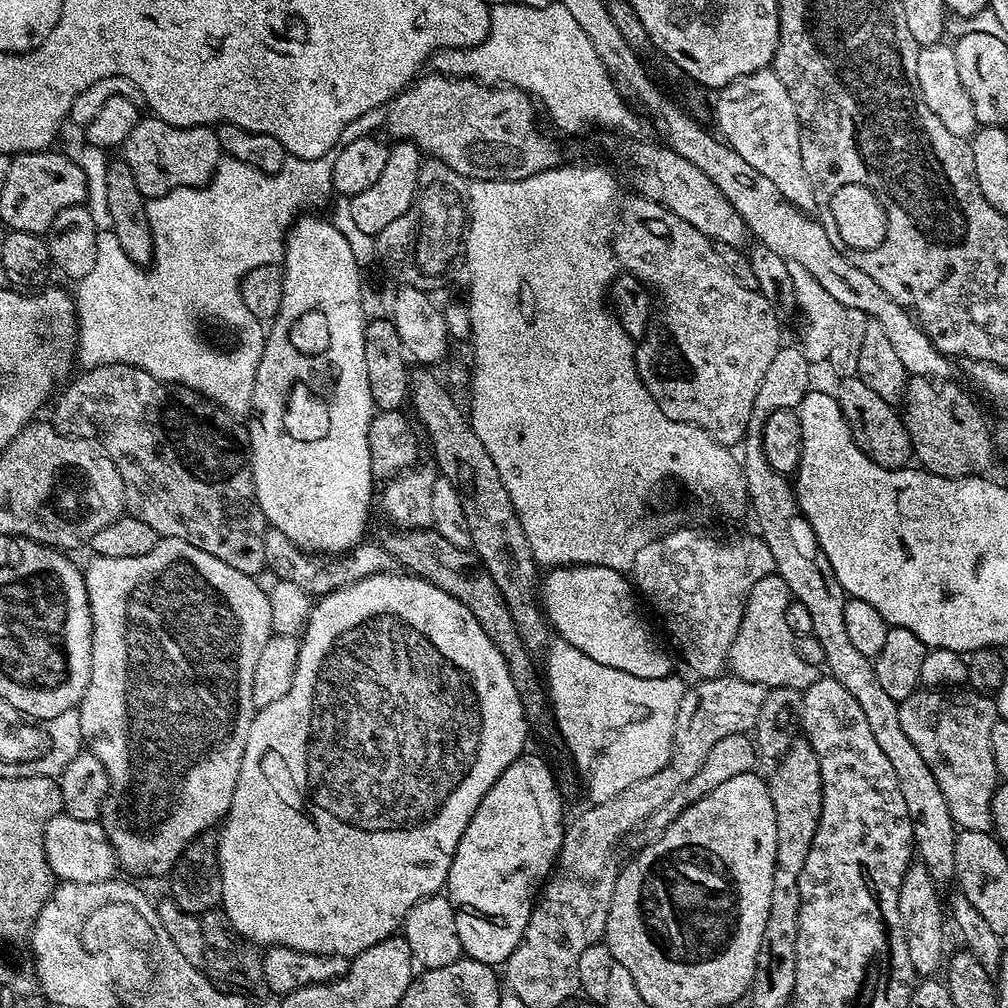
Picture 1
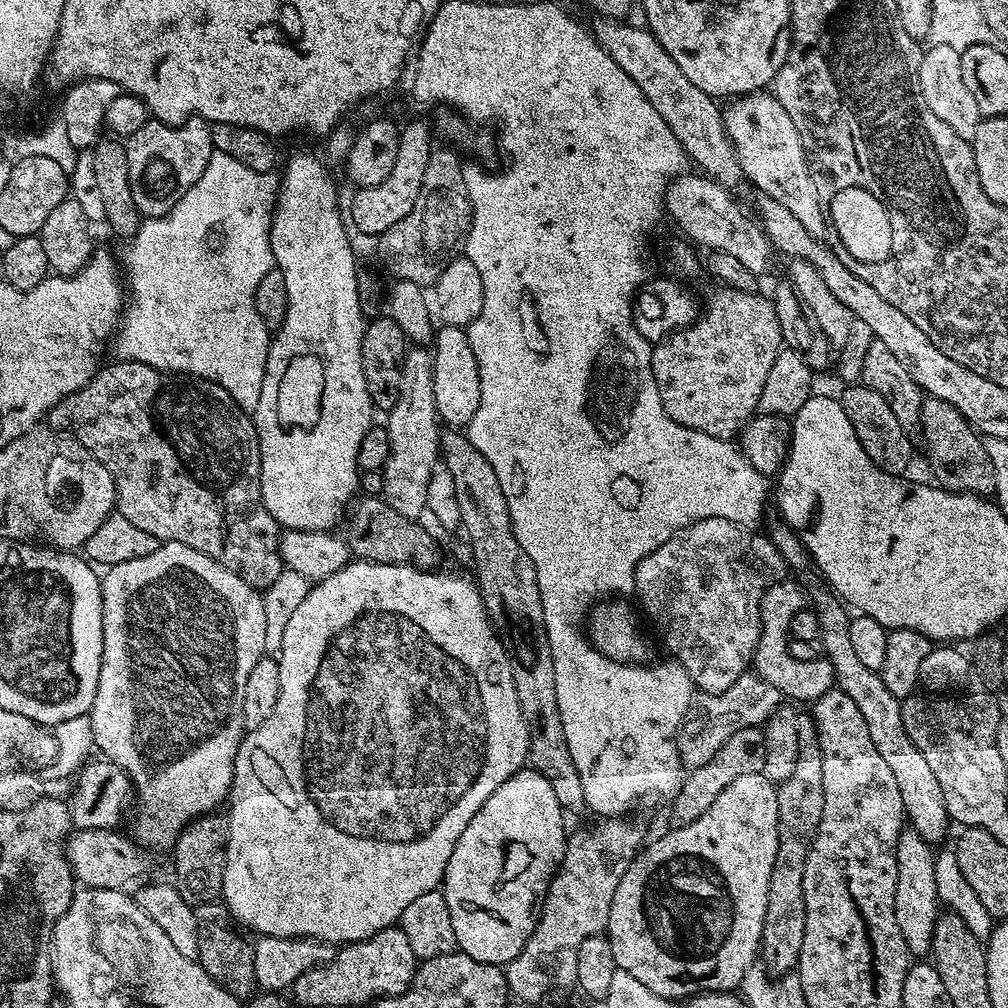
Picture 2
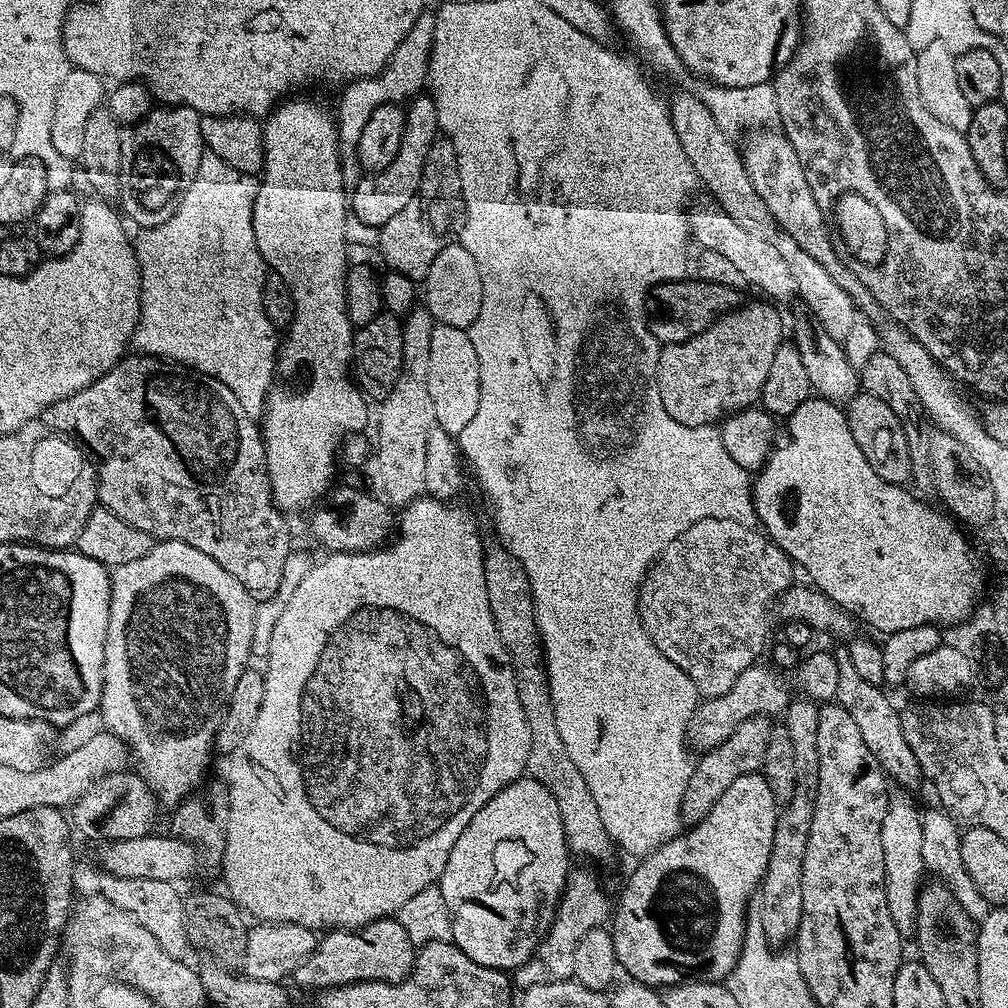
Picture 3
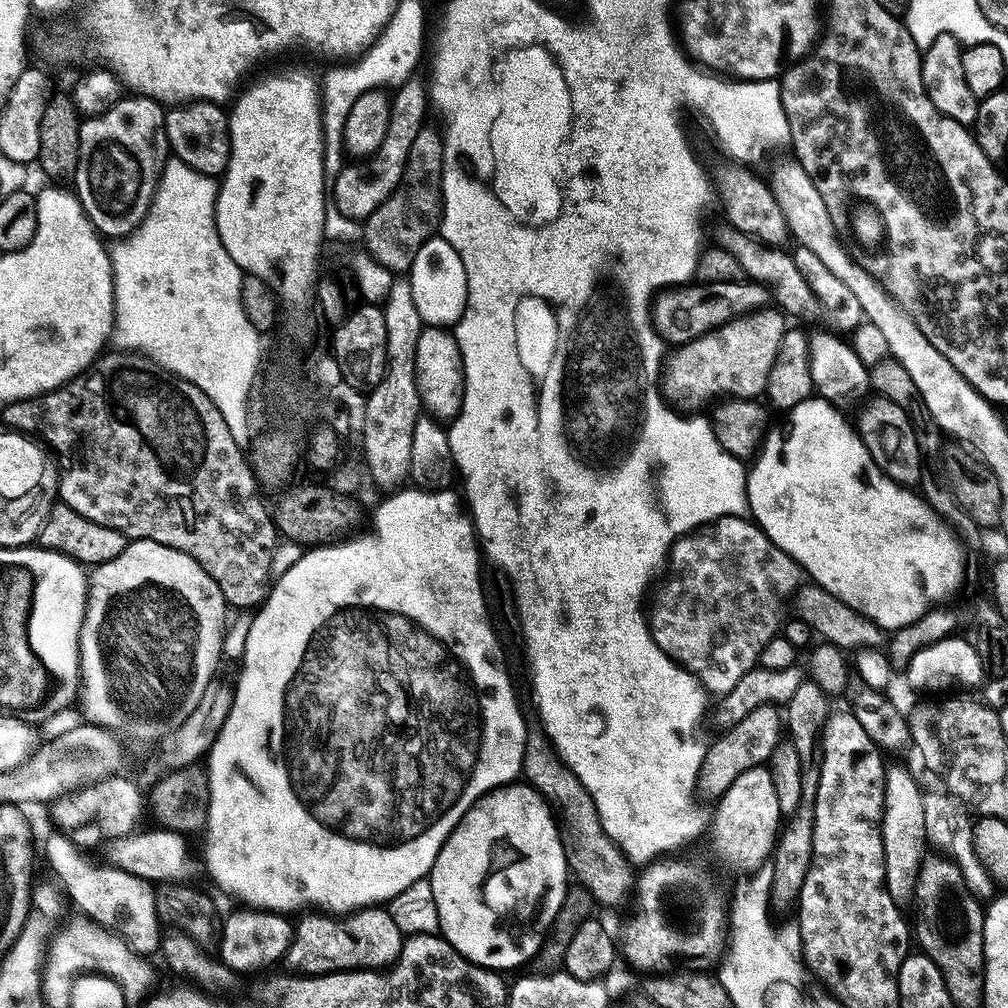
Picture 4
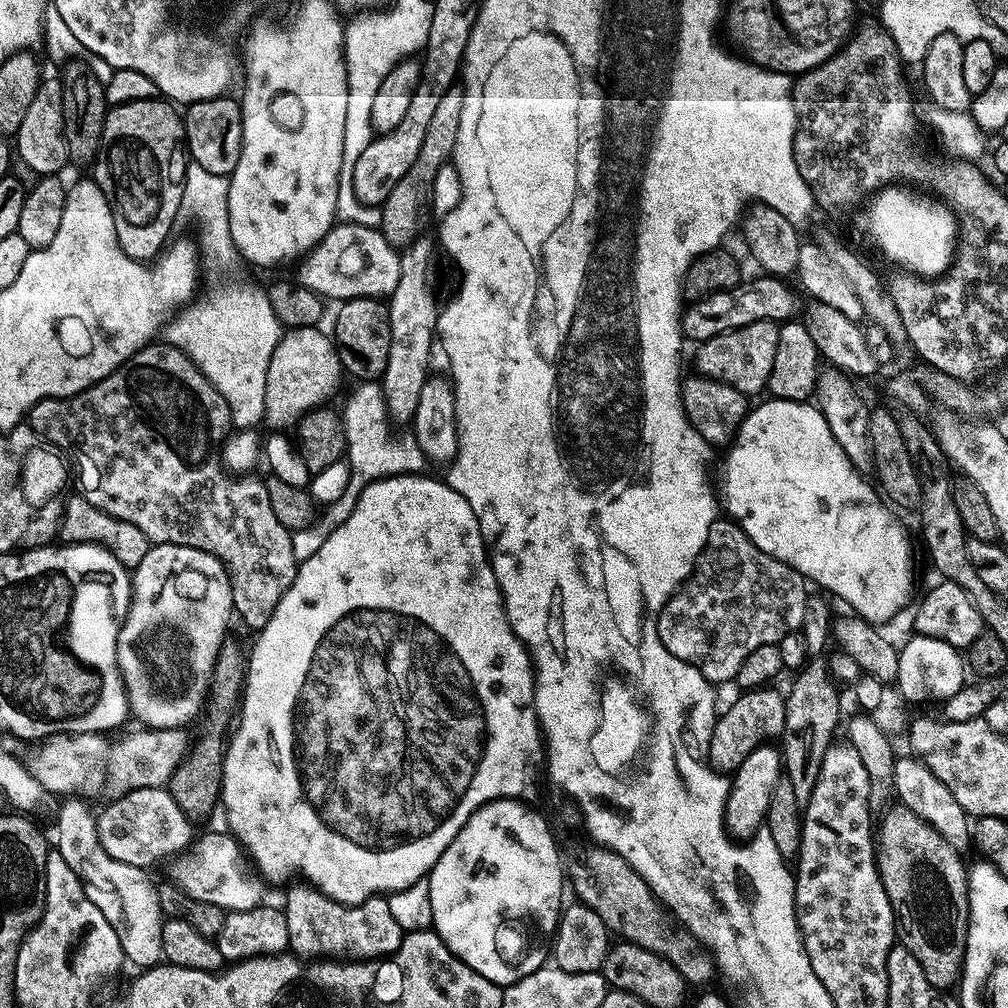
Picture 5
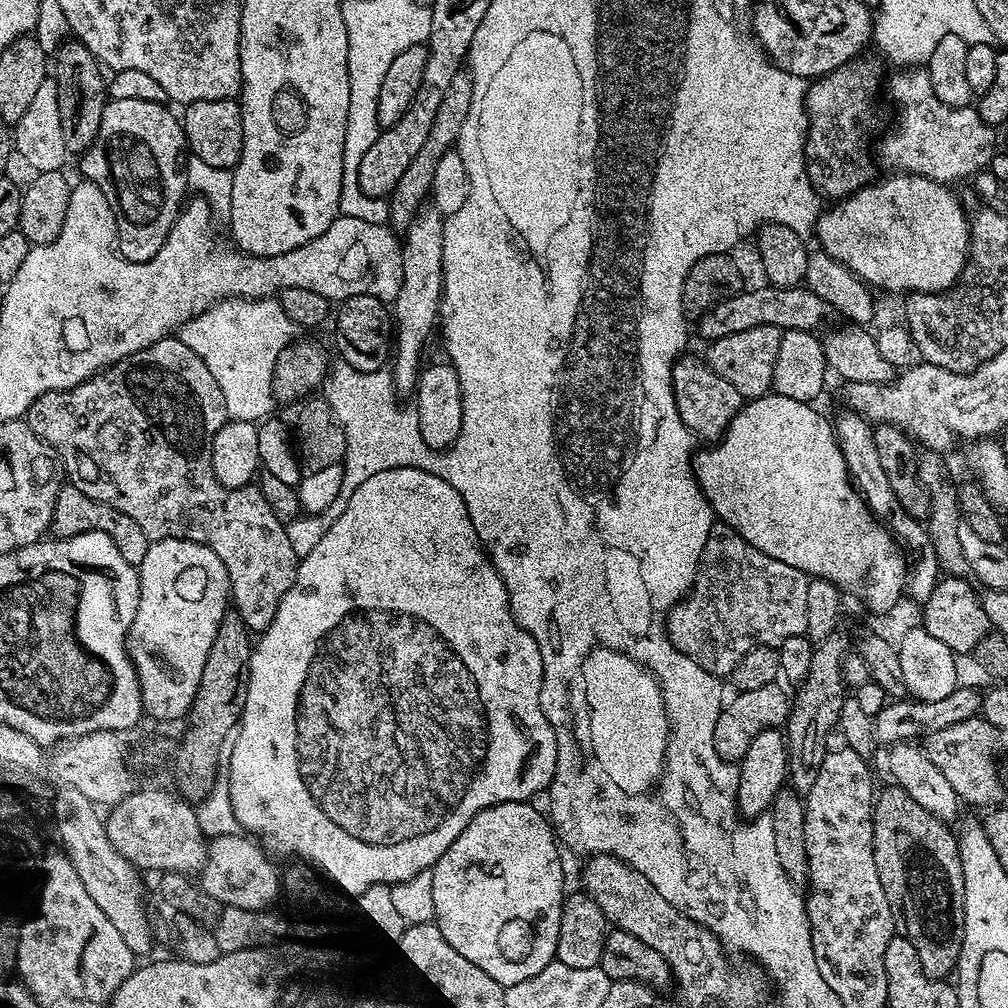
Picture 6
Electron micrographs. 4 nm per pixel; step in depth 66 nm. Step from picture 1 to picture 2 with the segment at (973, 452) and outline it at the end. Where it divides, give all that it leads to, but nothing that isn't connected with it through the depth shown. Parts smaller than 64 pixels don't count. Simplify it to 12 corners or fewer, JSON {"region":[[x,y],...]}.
{"region":[[925,399],[922,445],[948,492],[995,493],[981,437],[953,404]]}

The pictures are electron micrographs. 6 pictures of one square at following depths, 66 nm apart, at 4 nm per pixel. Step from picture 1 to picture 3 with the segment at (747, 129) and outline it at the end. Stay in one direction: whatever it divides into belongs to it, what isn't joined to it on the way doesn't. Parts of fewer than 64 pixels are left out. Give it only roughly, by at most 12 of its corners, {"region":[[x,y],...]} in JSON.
{"region":[[783,131],[742,152],[754,190],[795,247],[843,277],[826,212]]}

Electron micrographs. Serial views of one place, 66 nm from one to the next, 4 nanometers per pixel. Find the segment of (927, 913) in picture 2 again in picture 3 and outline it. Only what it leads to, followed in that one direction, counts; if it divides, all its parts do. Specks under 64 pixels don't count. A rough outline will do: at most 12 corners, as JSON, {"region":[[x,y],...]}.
{"region":[[891,797],[882,832],[894,922],[915,929],[926,880],[921,809]]}

